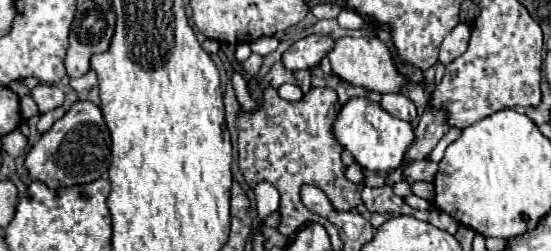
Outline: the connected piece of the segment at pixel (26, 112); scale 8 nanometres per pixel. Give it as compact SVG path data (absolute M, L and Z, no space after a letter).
M25 95L25 97L21 97L21 113L23 113L23 117L35 117L35 115L39 115L39 109L37 109L37 105L35 105L35 101L29 97L29 95Z

